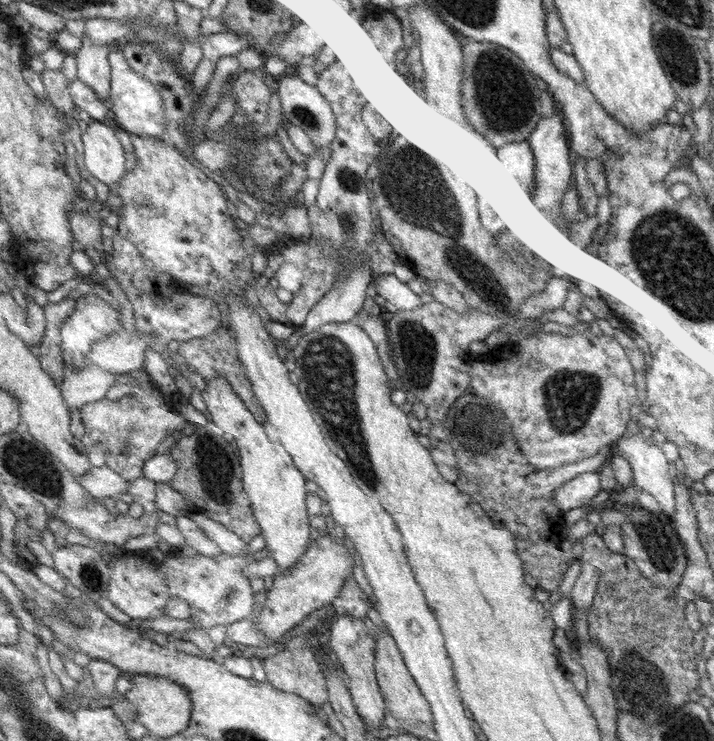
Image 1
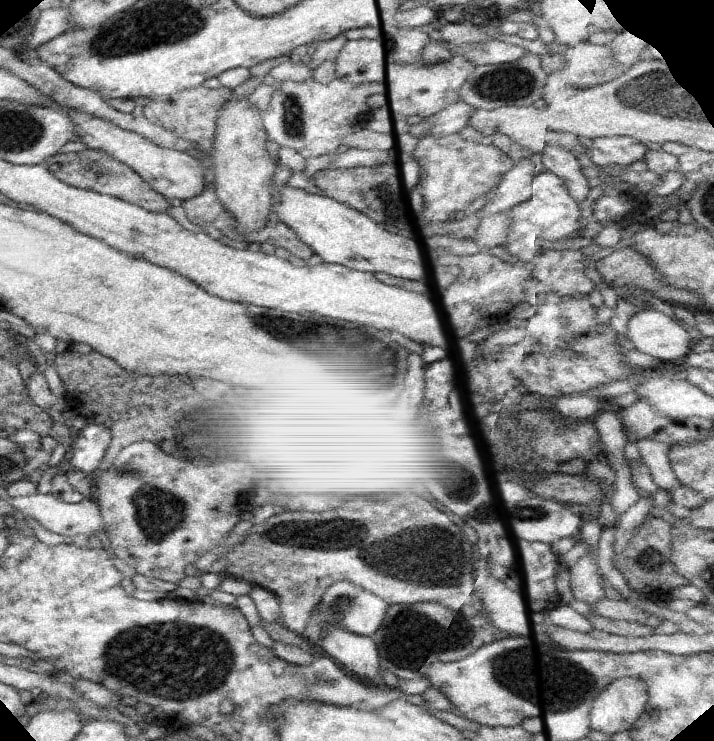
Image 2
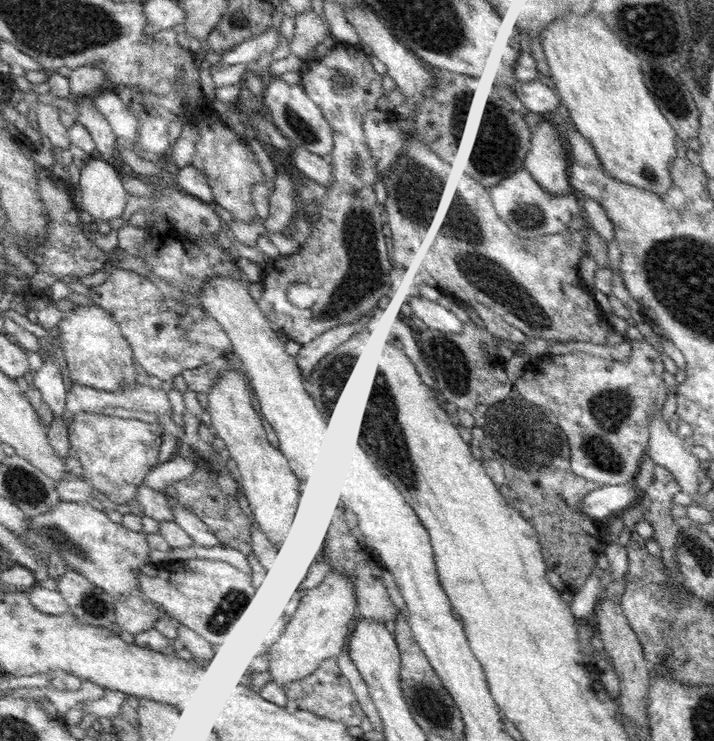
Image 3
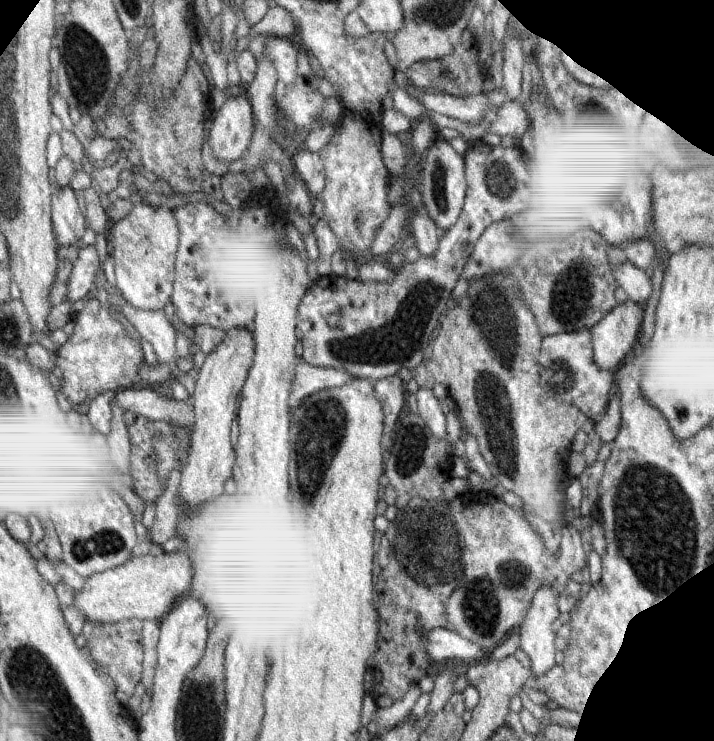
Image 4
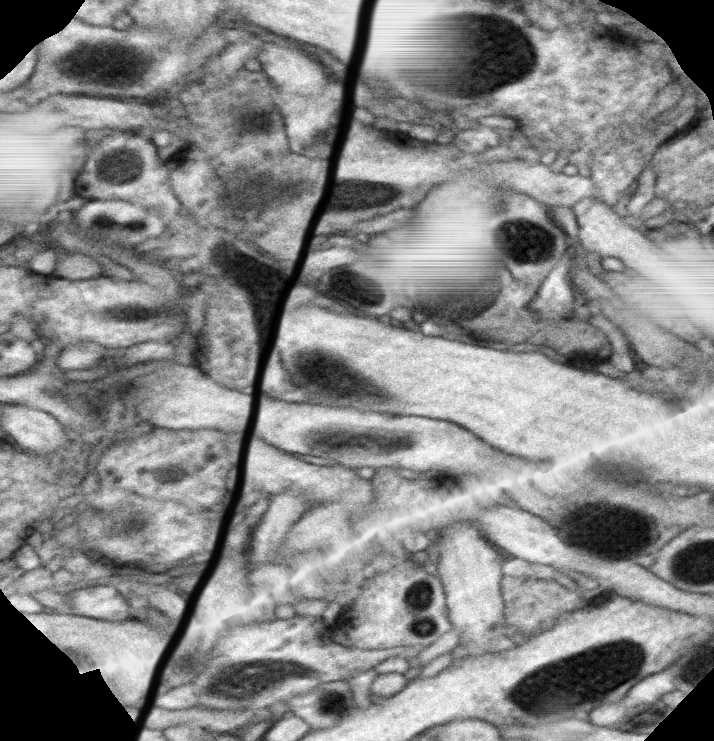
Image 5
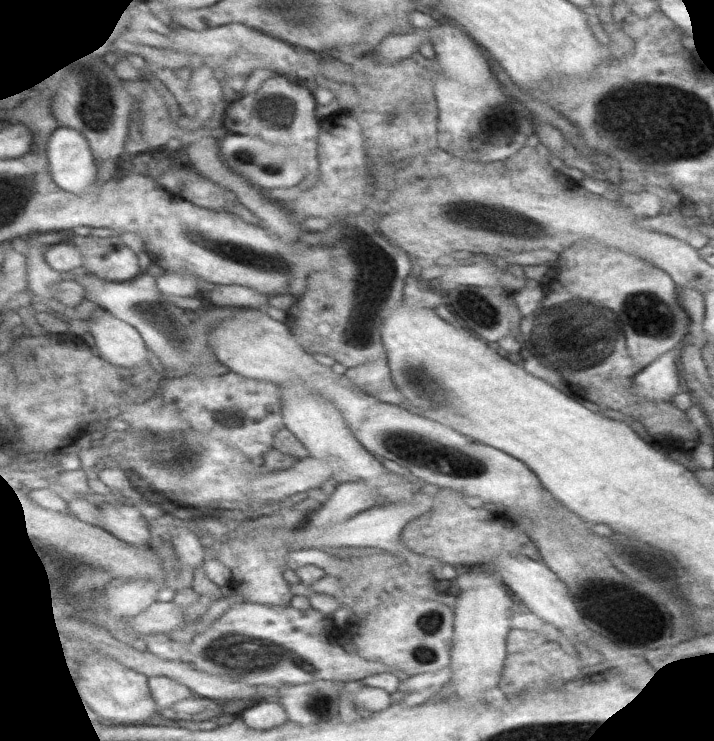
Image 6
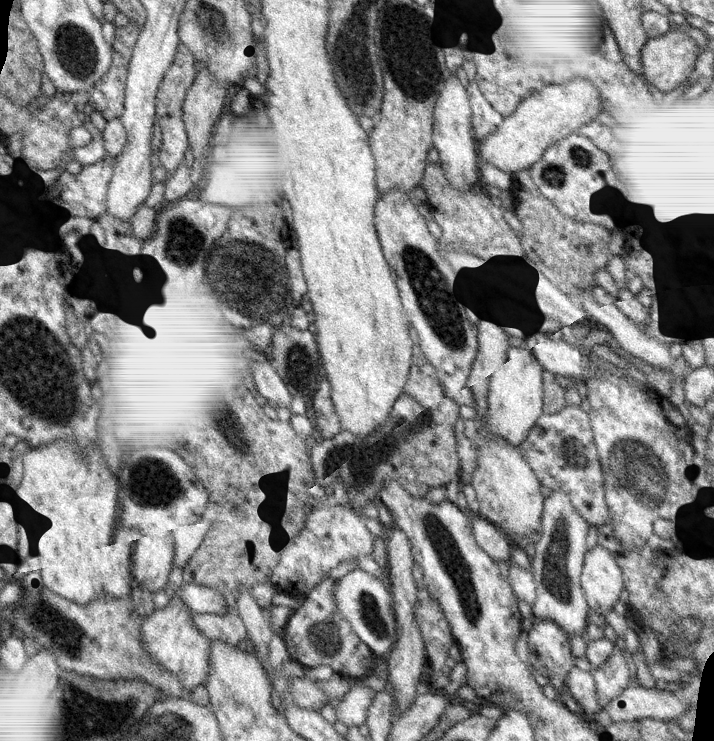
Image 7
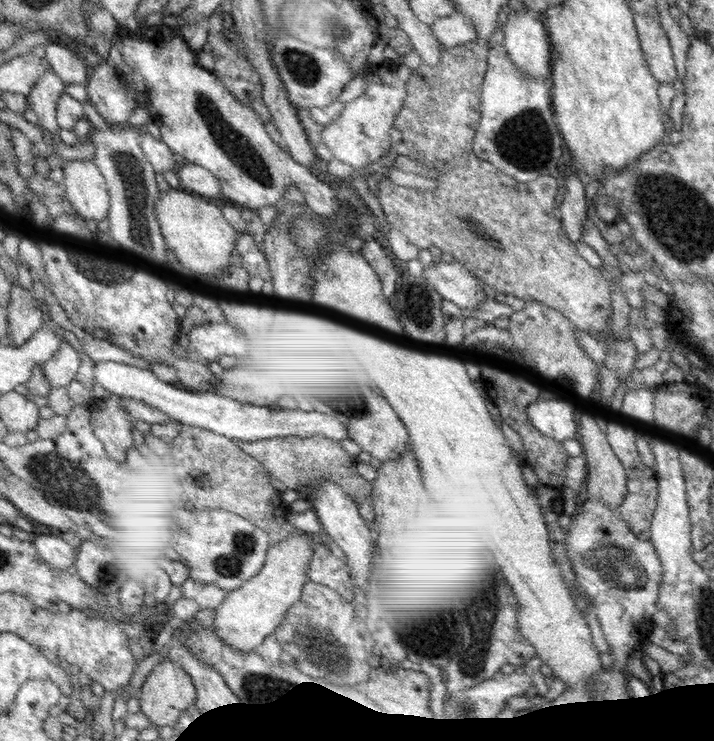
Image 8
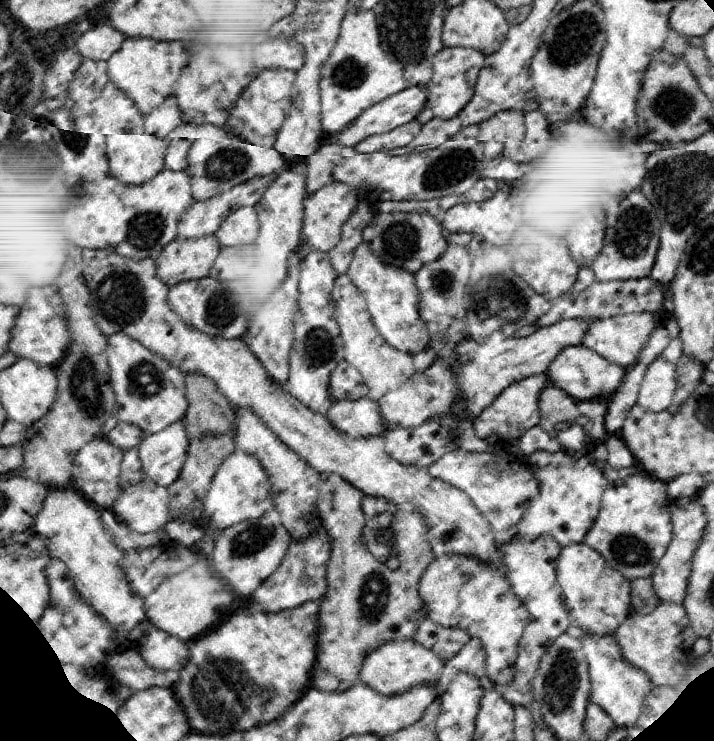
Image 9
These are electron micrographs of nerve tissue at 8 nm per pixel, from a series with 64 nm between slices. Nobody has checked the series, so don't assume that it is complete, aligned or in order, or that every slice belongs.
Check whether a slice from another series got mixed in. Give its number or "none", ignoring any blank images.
9

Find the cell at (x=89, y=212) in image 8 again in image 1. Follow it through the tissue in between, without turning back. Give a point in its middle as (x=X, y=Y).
(x=105, y=158)

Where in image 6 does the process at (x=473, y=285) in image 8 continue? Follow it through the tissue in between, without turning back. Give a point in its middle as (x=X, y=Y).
(x=479, y=276)

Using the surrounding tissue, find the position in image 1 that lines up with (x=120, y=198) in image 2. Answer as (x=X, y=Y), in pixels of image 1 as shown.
(x=403, y=660)

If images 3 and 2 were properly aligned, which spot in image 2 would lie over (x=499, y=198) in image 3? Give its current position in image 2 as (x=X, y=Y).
(x=372, y=603)

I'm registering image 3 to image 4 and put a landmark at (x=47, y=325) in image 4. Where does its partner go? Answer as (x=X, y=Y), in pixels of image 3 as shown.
(x=53, y=458)

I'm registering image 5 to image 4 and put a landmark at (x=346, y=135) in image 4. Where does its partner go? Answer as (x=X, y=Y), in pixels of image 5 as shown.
(x=51, y=313)

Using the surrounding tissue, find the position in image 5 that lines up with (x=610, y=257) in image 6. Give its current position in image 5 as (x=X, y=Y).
(x=468, y=198)

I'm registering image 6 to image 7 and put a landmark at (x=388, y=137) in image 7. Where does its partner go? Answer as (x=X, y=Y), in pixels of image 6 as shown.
(x=576, y=534)

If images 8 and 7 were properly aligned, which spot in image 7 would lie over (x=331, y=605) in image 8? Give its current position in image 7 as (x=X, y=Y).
(x=491, y=87)

